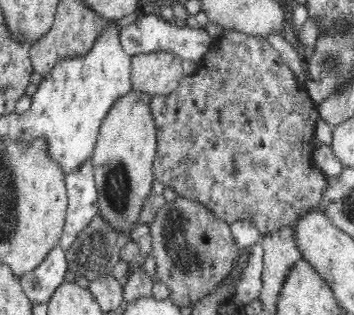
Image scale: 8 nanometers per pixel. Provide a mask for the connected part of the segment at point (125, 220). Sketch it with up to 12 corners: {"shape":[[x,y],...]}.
{"shape":[[152,96],[107,111],[91,155],[99,217],[125,233],[151,194]]}

